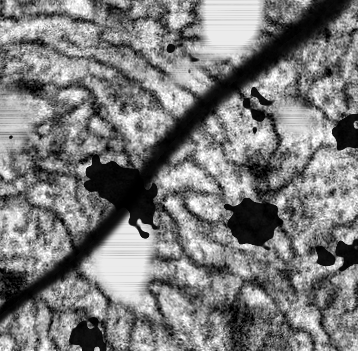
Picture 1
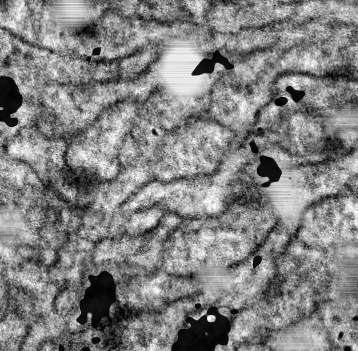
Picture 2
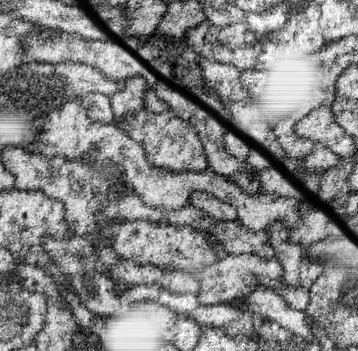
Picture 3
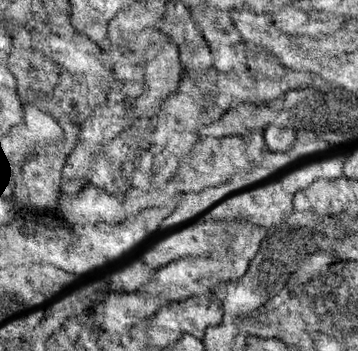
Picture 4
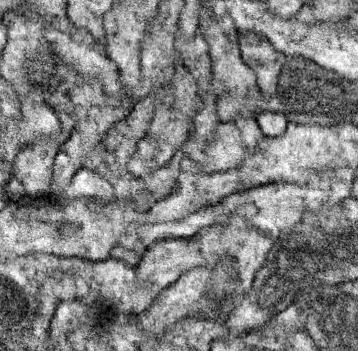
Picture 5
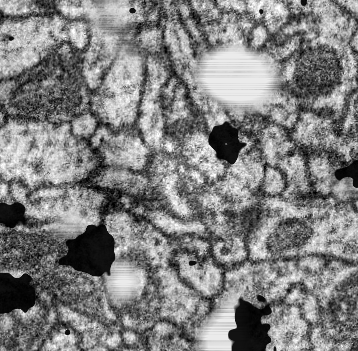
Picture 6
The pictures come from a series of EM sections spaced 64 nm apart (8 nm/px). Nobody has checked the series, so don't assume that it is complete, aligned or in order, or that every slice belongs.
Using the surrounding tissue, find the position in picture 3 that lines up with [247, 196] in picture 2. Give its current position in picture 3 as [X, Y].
[120, 187]

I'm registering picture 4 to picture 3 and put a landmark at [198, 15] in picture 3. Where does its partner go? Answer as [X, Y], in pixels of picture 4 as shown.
[158, 21]

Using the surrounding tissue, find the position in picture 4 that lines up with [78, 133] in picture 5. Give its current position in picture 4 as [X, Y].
[83, 144]

